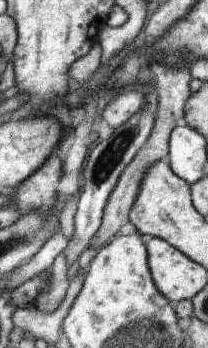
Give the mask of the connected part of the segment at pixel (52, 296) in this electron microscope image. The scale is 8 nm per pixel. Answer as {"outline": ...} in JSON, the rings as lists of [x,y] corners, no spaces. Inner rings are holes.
{"outline":[[[63,251],[54,257],[50,271],[51,282],[49,282],[49,288],[38,294],[32,304],[38,311],[47,314],[52,313],[61,304],[68,288],[67,267],[64,262]]]}

